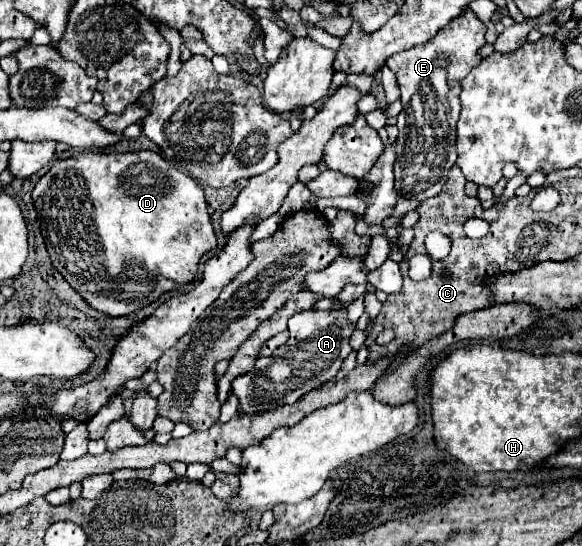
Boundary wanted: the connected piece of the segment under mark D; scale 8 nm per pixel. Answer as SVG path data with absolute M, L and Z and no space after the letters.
M90 151L56 161L36 183L32 201L52 265L92 309L108 317L130 317L160 295L194 281L202 255L216 247L202 185L154 151L124 155Z

